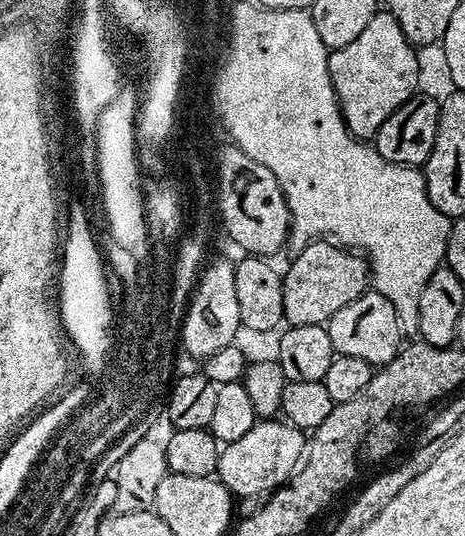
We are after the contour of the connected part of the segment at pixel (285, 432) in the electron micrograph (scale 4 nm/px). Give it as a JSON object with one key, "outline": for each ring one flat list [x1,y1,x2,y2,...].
{"outline":[[259,420,240,440,220,447,215,477,238,499,268,495,285,485,302,465,306,441,302,431,284,420]]}

